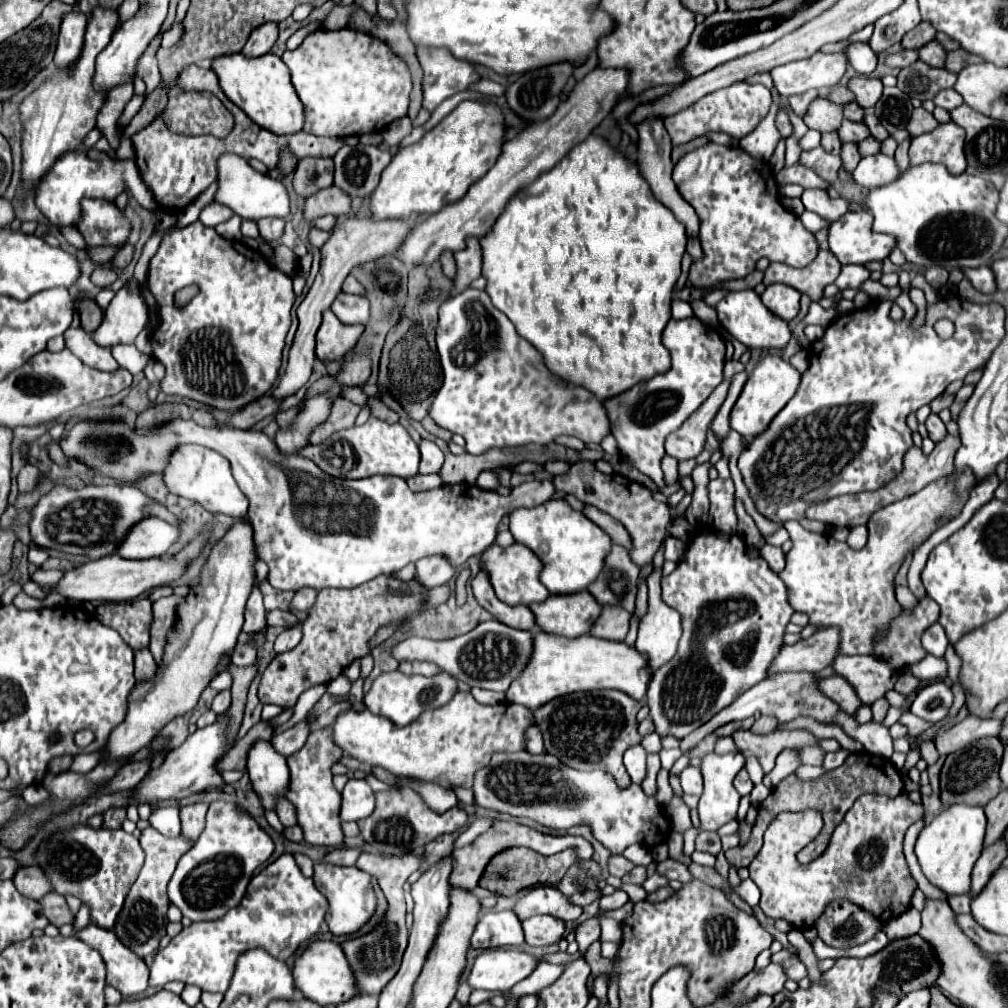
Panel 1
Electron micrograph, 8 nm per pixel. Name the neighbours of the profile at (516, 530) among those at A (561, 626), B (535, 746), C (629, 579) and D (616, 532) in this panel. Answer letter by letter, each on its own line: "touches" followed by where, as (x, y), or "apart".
A: touches (568, 593)
B: apart
C: touches (601, 566)
D: touches (598, 526)

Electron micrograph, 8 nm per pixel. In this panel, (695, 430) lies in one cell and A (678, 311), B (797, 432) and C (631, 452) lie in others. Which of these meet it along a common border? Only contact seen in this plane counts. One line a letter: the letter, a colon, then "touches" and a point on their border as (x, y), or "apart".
A: apart
B: apart
C: touches (696, 409)

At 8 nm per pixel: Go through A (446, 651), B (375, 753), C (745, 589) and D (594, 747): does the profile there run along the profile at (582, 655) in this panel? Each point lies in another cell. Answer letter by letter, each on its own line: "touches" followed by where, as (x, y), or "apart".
A: touches (527, 664)
B: touches (522, 704)
C: touches (647, 686)
D: touches (591, 690)

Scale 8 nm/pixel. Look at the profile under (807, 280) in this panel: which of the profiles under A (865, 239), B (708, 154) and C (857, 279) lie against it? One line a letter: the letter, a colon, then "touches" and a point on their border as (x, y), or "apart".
A: touches (836, 257)
B: touches (796, 266)
C: touches (838, 275)

